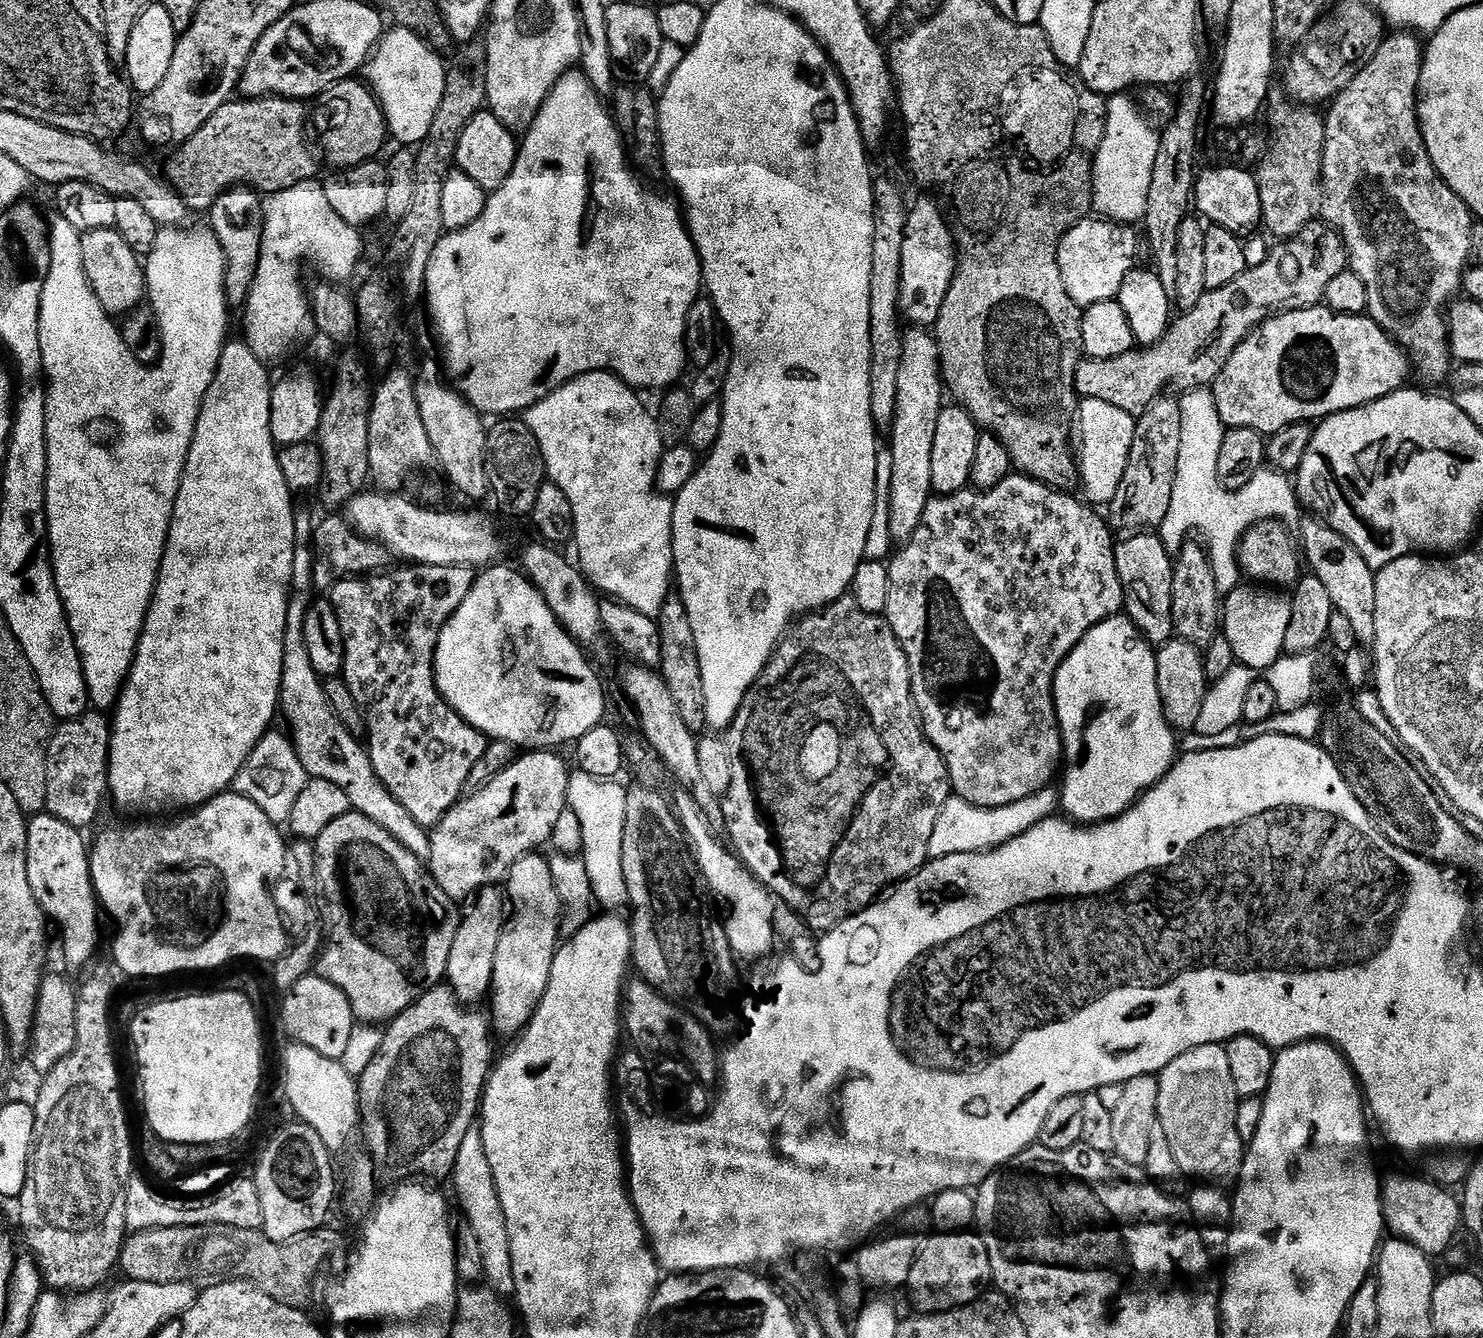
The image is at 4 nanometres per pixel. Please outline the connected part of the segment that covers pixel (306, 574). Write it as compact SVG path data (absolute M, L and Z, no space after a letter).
M296 512L296 549L294 550L294 570L292 586L288 598L288 617L286 618L286 634L284 635L284 657L282 658L282 686L280 687L279 715L288 723L287 735L296 747L302 766L313 780L334 782L350 798L353 809L361 812L370 822L378 822L382 830L389 832L410 854L422 861L430 857L432 837L429 829L422 827L390 790L378 778L374 766L370 762L365 745L352 736L350 730L339 721L324 689L325 681L316 673L310 662L310 653L306 651L306 614L314 603L314 553L312 537L314 535L314 519L308 512Z

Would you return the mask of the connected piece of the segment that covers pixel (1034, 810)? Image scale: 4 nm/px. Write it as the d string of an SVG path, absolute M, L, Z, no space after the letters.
M1052 786L1001 808L976 808L959 798L950 798L938 814L938 822L934 822L934 835L930 838L928 855L935 858L967 852L991 852L993 848L1001 848L1006 842L1018 838L1038 822L1049 819L1057 808L1058 792Z

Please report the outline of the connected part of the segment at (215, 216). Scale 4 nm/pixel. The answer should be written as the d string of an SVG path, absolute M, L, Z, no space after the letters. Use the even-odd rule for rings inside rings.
M246 187L231 188L223 192L214 202L206 216L212 233L222 246L222 254L226 262L224 275L224 293L228 299L229 309L243 309L248 303L248 295L254 286L254 278L258 274L259 251L263 236L263 206L261 193Z

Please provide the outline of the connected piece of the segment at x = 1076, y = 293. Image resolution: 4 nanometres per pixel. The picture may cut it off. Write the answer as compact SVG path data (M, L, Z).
M1085 218L1075 224L1060 240L1058 246L1058 270L1062 270L1062 282L1066 285L1066 294L1074 298L1074 302L1081 310L1086 310L1098 302L1115 300L1122 290L1122 282L1126 282L1126 274L1137 267L1136 251L1142 248L1142 240L1137 229L1132 226L1115 223L1103 218Z

